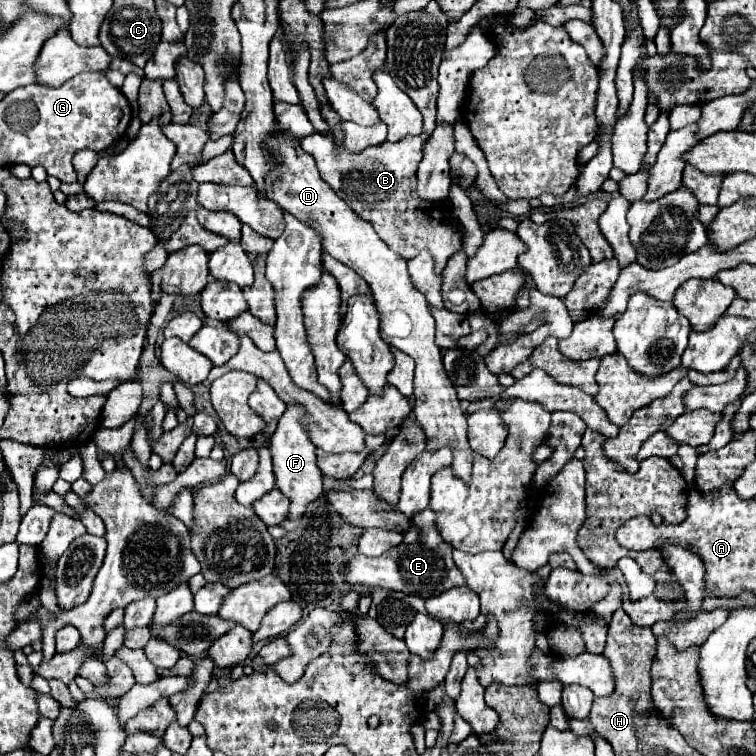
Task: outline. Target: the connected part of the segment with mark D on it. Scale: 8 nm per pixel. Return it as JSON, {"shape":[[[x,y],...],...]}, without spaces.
{"shape":[[[278,129],[278,133],[282,133],[282,141],[278,141],[278,153],[282,153],[282,169],[278,169],[278,177],[270,181],[270,199],[284,211],[302,217],[304,221],[314,221],[314,225],[322,229],[324,253],[330,253],[334,259],[354,269],[370,285],[370,293],[380,311],[382,339],[416,361],[414,417],[422,425],[424,433],[428,433],[428,449],[452,447],[454,475],[468,481],[472,471],[472,449],[466,439],[466,415],[460,407],[460,399],[456,397],[456,389],[444,371],[442,351],[434,343],[434,317],[430,313],[426,297],[414,287],[406,261],[398,257],[390,247],[386,247],[386,243],[376,235],[374,227],[358,217],[346,205],[346,201],[330,189],[330,185],[320,177],[314,157],[298,149],[298,139],[286,137],[282,129]]]}

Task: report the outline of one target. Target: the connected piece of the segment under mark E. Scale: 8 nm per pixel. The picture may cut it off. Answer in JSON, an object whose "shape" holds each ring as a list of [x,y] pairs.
{"shape":[[[426,507],[424,511],[414,513],[414,527],[404,533],[404,541],[380,557],[366,557],[356,553],[342,567],[342,575],[348,583],[362,583],[368,587],[384,587],[392,591],[402,591],[408,595],[418,595],[422,599],[436,597],[454,585],[466,585],[462,573],[452,561],[452,545],[444,541],[436,527],[436,513]]]}

